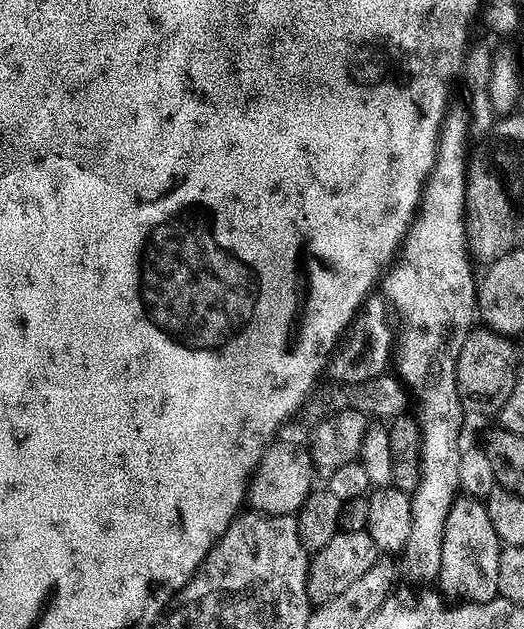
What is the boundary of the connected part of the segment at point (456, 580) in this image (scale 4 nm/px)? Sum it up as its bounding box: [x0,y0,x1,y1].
[437,497,502,602]

